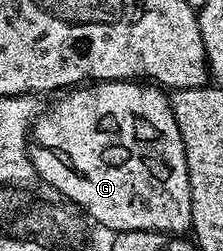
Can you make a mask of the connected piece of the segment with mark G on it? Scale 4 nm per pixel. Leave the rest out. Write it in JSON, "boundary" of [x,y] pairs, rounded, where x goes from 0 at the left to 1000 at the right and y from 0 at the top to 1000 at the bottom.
{"boundary":[[[605,315],[386,331],[318,351],[278,382],[296,378],[211,450],[206,438],[175,446],[148,486],[143,558],[126,590],[157,693],[175,709],[193,705],[278,781],[265,789],[345,825],[390,869],[404,861],[430,892],[493,912],[498,932],[574,920],[848,932],[861,777],[843,649],[749,359],[704,335]]]}

